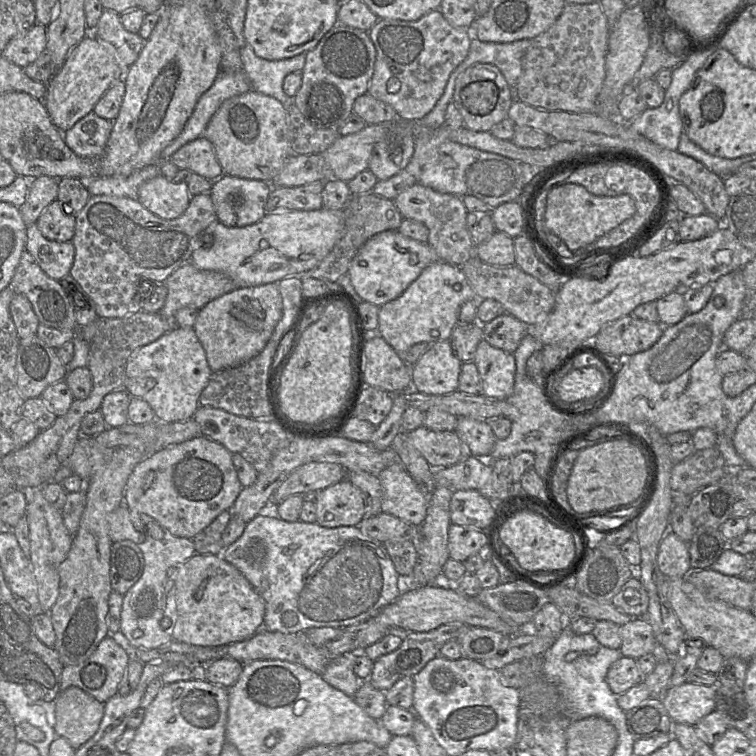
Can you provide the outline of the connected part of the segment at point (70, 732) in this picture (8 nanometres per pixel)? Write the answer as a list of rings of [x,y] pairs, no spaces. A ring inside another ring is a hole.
[[[70,686],[55,699],[53,729],[77,750],[97,732],[103,715],[103,703],[82,689]]]

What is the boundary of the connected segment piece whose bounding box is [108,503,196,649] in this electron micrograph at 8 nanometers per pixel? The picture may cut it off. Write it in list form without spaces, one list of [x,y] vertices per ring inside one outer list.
[[[122,503],[108,516],[109,537],[114,542],[122,540],[130,540],[138,545],[142,551],[144,558],[144,569],[138,581],[123,595],[123,604],[120,616],[119,631],[127,638],[130,644],[135,648],[154,649],[167,645],[173,640],[172,634],[163,630],[160,626],[160,621],[163,617],[169,617],[173,624],[177,621],[177,608],[175,600],[175,584],[168,575],[170,568],[182,564],[194,554],[196,554],[194,542],[192,539],[185,537],[177,537],[172,535],[167,529],[163,530],[162,539],[154,539],[144,529],[144,525],[148,522],[136,520],[127,506]]]

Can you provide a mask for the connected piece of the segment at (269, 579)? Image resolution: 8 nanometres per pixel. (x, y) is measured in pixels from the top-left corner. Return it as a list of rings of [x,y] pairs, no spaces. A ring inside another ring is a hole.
[[[267,511],[256,515],[249,521],[242,535],[228,547],[224,548],[221,556],[230,564],[235,566],[250,582],[255,591],[263,598],[265,602],[265,615],[263,629],[272,632],[281,632],[284,634],[304,632],[311,628],[333,627],[341,628],[357,625],[368,620],[387,605],[395,601],[404,590],[404,580],[397,573],[395,566],[387,553],[382,542],[366,535],[359,526],[340,526],[334,528],[322,527],[316,522],[308,523],[301,520],[294,522],[285,521],[279,518],[274,512]]]

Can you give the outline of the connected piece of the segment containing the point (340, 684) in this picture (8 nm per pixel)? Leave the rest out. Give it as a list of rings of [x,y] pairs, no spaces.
[[[343,654],[332,659],[321,676],[329,685],[351,698],[361,682],[353,671],[352,654]]]

